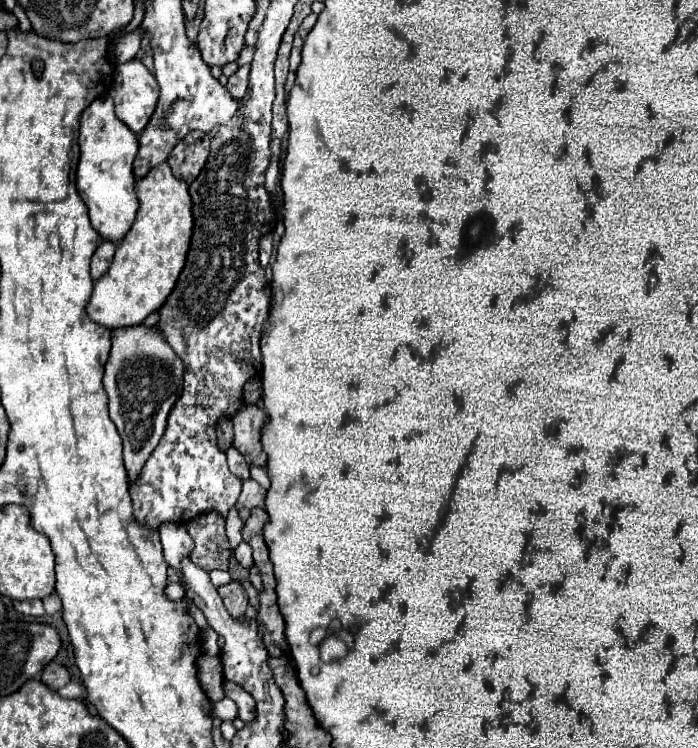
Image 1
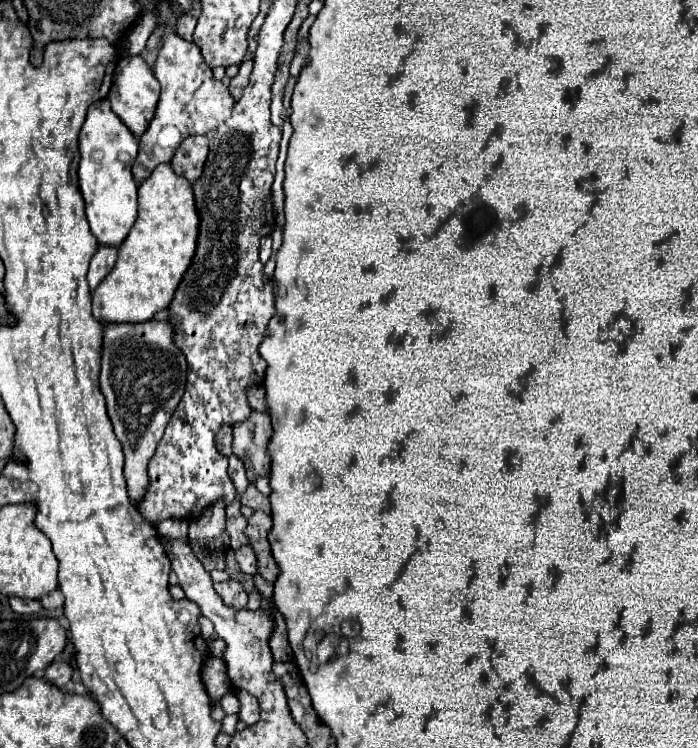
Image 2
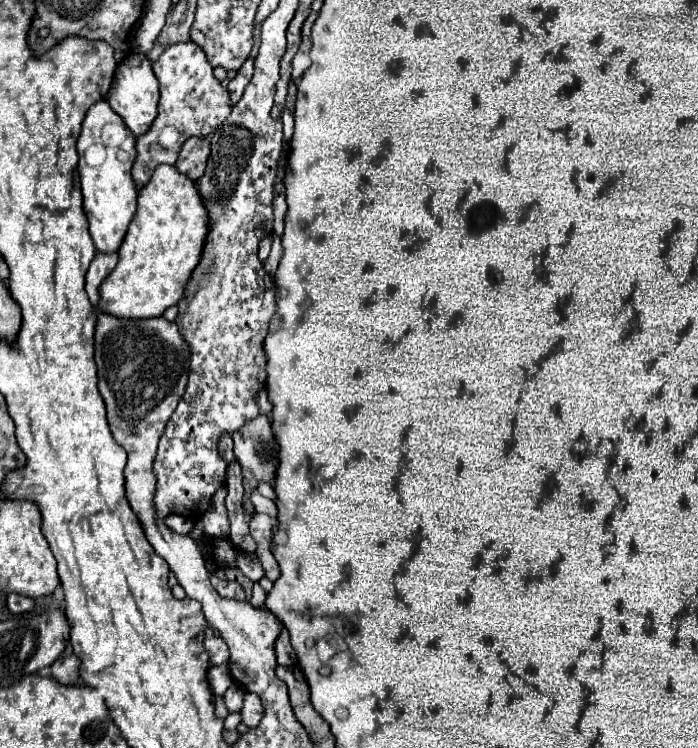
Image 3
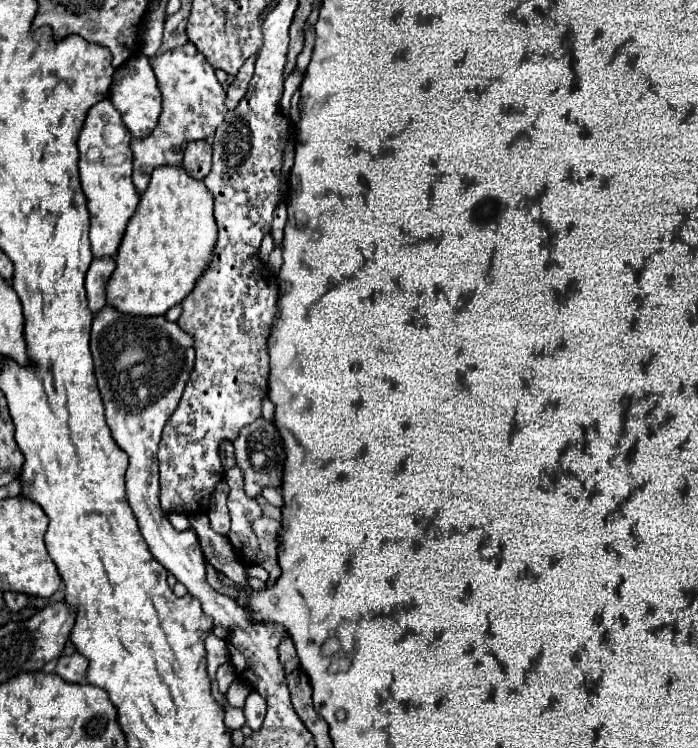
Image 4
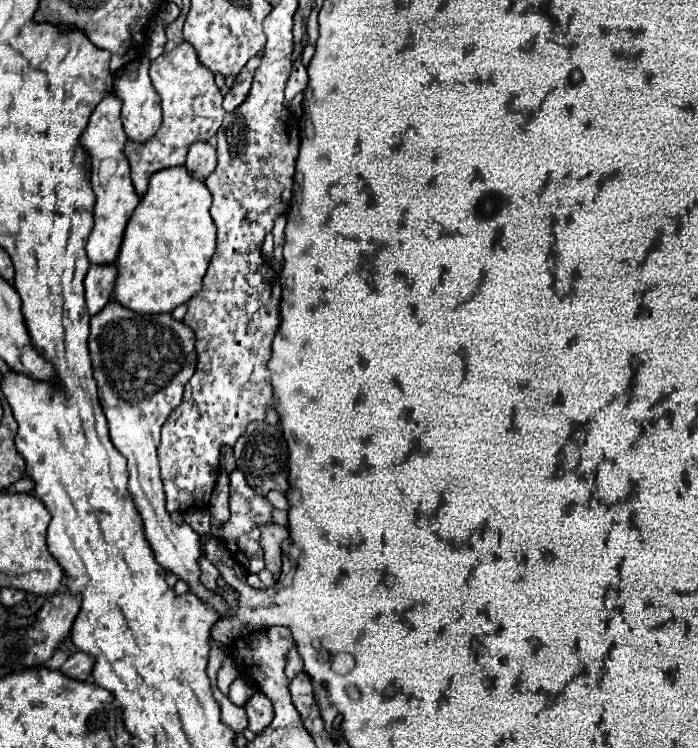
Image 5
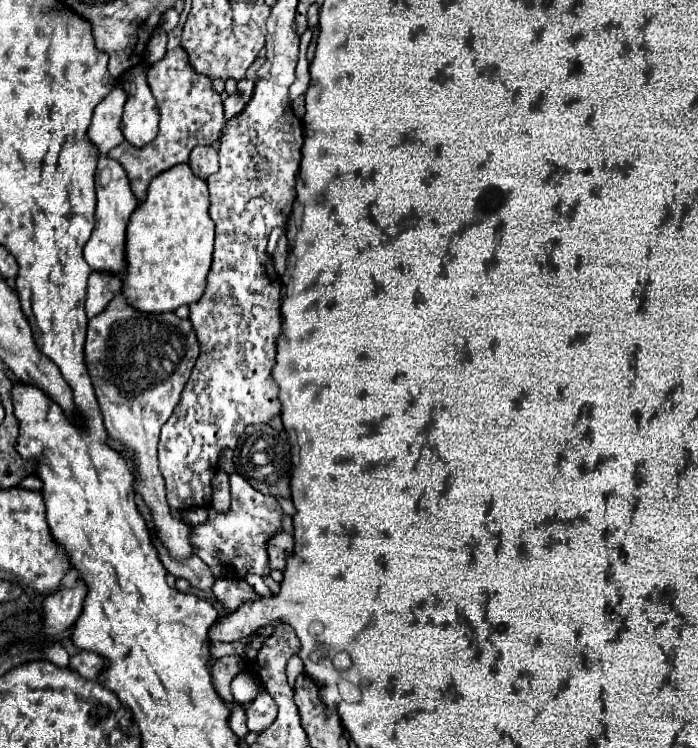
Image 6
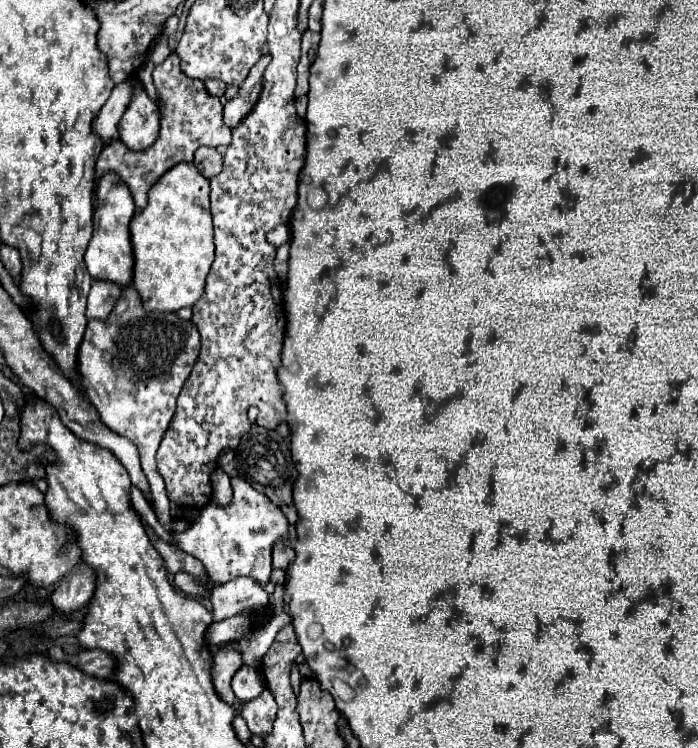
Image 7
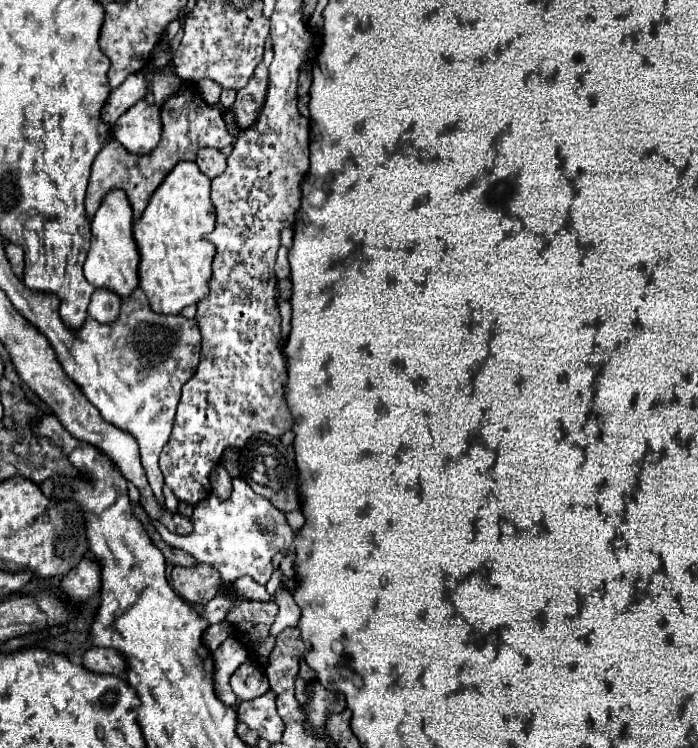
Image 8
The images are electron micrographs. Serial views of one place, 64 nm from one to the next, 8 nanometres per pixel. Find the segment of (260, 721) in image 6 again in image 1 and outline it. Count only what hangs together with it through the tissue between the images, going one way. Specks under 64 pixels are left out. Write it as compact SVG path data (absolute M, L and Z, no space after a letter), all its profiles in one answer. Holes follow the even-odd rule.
M224 680L224 694L236 702L240 720L250 722L256 716L256 702L242 686L238 686L238 684L230 682L230 680Z

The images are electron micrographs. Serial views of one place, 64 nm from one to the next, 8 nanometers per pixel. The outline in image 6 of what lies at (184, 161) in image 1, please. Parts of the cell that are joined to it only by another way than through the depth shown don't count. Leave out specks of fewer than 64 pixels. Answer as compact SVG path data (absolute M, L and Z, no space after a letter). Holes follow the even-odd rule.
M196 146L190 152L190 162L188 166L192 168L192 172L206 180L210 174L214 174L218 170L218 152L212 146Z

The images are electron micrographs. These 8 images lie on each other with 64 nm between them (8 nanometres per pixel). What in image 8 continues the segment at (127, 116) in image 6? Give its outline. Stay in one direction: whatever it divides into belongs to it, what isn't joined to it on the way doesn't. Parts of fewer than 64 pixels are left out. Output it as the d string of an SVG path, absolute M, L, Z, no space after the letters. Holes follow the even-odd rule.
M138 100L112 128L112 136L132 154L152 152L160 140L160 132L160 108L146 100Z

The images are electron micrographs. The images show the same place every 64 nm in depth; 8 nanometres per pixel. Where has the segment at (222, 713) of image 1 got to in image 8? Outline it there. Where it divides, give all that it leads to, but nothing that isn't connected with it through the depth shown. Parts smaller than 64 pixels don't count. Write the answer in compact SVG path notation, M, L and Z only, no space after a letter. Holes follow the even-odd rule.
M246 660L230 678L230 686L238 700L254 700L268 690L268 678L264 670L256 664Z

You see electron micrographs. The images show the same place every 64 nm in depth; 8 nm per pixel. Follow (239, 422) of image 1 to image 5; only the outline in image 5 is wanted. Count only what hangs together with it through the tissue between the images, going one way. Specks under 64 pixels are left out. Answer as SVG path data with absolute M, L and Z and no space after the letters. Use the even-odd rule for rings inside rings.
M266 422L248 424L246 432L234 444L234 456L236 456L238 468L246 476L248 486L254 488L256 492L262 492L262 496L270 490L278 490L278 492L288 490L288 482L286 482L286 476L288 476L288 450L286 450L286 442L282 438L282 430L278 426L270 426Z

